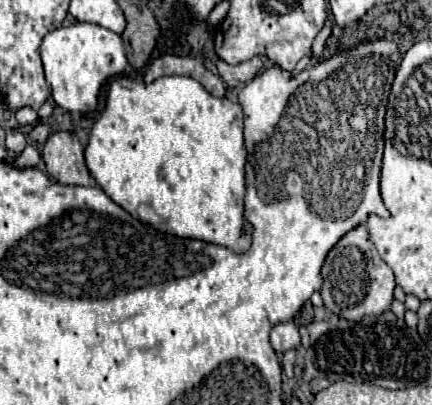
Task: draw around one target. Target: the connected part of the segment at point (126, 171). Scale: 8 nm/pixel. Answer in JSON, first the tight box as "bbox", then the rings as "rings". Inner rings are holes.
{"bbox":[85,76,251,252],"rings":[[[161,76],[157,80],[153,80],[151,84],[137,84],[131,78],[115,78],[109,84],[109,92],[107,92],[107,104],[105,110],[101,114],[101,118],[93,124],[93,130],[89,134],[89,144],[85,148],[85,160],[87,160],[87,168],[93,174],[93,178],[97,180],[97,184],[103,188],[103,192],[117,202],[121,208],[125,208],[131,216],[141,218],[143,222],[149,222],[149,218],[153,220],[153,228],[157,228],[159,232],[165,234],[175,234],[181,238],[193,238],[193,240],[205,240],[217,246],[225,246],[233,252],[245,252],[249,250],[251,244],[251,228],[249,222],[245,220],[245,208],[243,208],[243,200],[245,200],[245,138],[243,138],[243,110],[237,102],[231,102],[229,98],[215,98],[209,92],[205,92],[205,88],[201,88],[201,84],[197,84],[197,80],[187,78],[187,76]]]}

